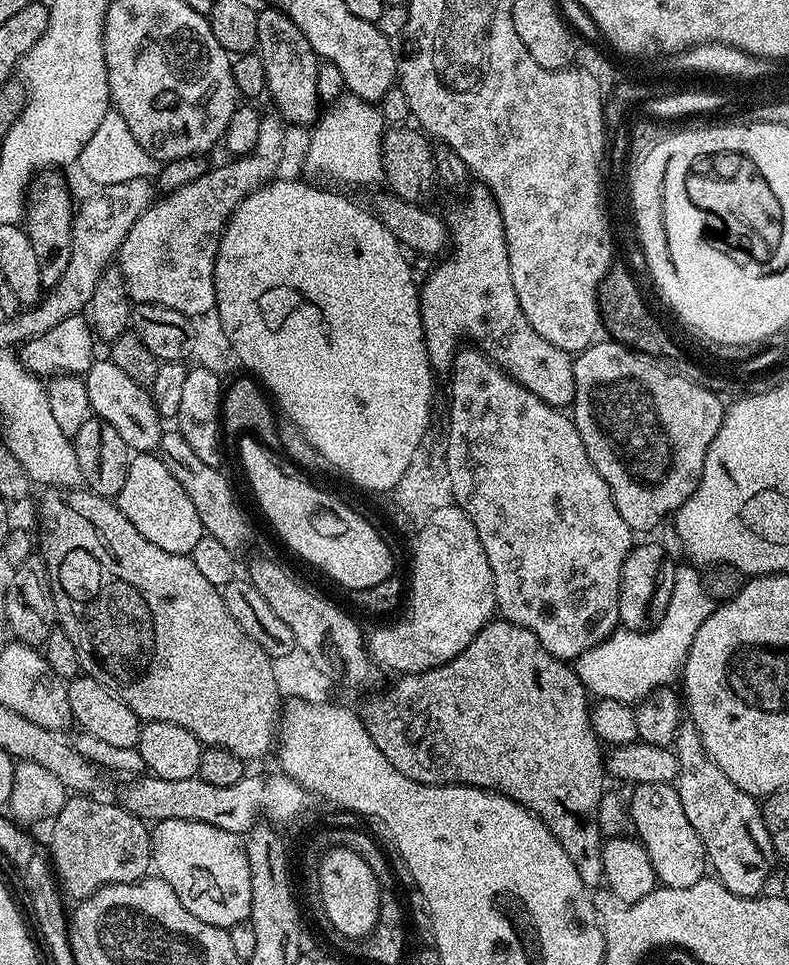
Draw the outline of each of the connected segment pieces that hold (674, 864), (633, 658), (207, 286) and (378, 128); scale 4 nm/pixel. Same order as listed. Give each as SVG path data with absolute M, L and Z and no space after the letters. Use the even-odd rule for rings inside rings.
M639 784L631 790L630 824L646 854L650 854L650 862L656 871L656 879L663 887L681 888L694 886L694 882L705 879L706 857L702 838L698 838L698 830L690 826L690 818L686 818L686 810L682 810L682 798L678 798L675 787L669 784Z
M677 567L670 606L666 606L666 614L662 614L655 626L647 632L631 632L621 627L574 661L578 678L593 697L636 706L659 688L669 687L671 680L683 673L690 642L694 642L698 626L710 618L714 607L710 594L704 589L703 575L692 568ZM615 644L620 644L620 656L604 656Z
M271 114L261 115L260 125L258 126L258 146L255 152L249 152L246 156L237 156L231 162L232 164L224 164L221 168L216 166L209 167L208 172L202 178L198 178L194 182L190 182L186 186L182 186L178 190L167 193L163 198L165 200L157 199L153 204L148 207L146 211L138 218L138 222L134 222L134 226L130 230L130 234L126 234L126 238L122 242L120 251L118 253L118 267L120 273L124 275L126 282L126 290L128 291L128 299L136 304L157 304L158 306L170 306L170 310L178 310L182 314L193 318L199 318L213 311L216 307L216 291L214 290L214 262L216 261L216 251L220 245L220 238L224 235L224 227L227 226L229 220L232 219L234 210L238 205L243 202L248 193L260 188L263 184L269 183L277 175L276 172L280 168L280 159L284 156L284 128L286 124L279 115Z
M343 94L327 110L329 112L325 116L323 113L311 129L312 137L304 152L305 166L316 176L341 180L344 184L381 183L384 180L382 142L386 121L379 107L358 96Z

